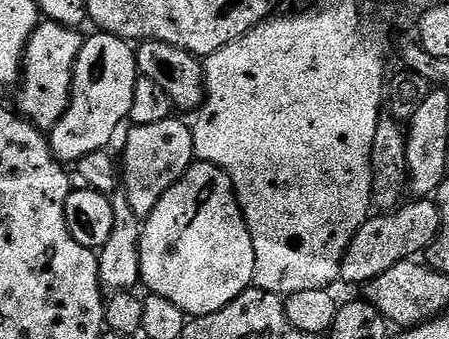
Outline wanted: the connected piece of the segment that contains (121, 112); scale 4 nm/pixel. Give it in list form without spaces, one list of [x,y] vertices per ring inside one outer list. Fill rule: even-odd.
[[[95,33],[88,35],[82,45],[82,53],[76,62],[74,77],[72,78],[72,100],[58,125],[54,125],[50,132],[52,154],[65,165],[79,163],[86,153],[98,153],[111,148],[112,138],[120,126],[125,126],[130,105],[134,105],[134,85],[138,78],[136,66],[136,52],[133,44],[127,39],[119,39],[117,35],[107,33]]]

